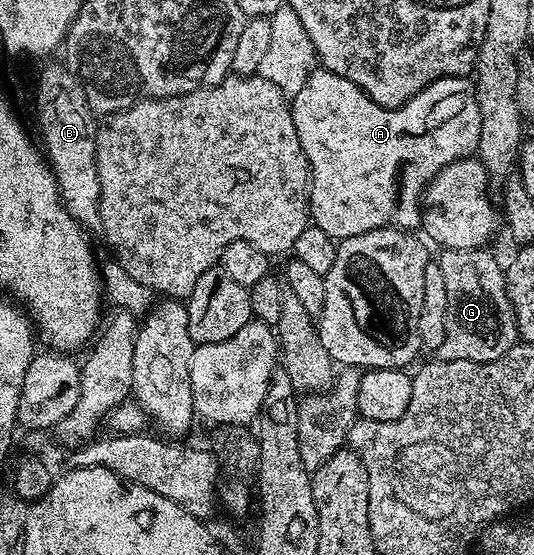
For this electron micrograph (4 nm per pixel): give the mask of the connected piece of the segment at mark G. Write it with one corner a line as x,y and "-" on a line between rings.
477,249
475,251
445,251
439,252
438,262
442,269
442,277
446,281
446,341
442,341
442,345
434,352
435,358
445,359
446,361
474,361
475,363
489,363
490,361
498,361
498,357
502,357
510,350
511,347
517,346
518,336
516,333
516,318
514,317
514,309
510,305
510,297
508,296
508,282
504,276
504,267
494,256
488,252
488,249

